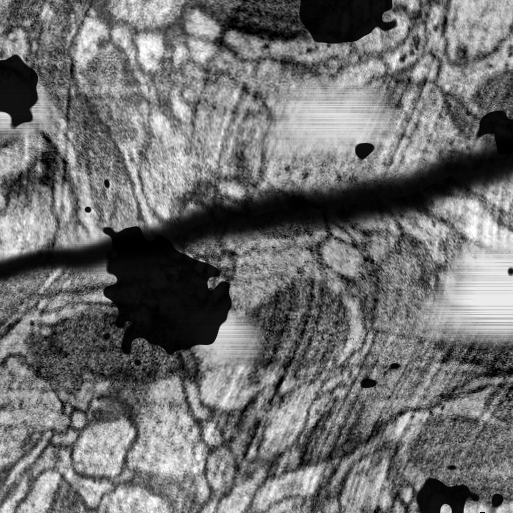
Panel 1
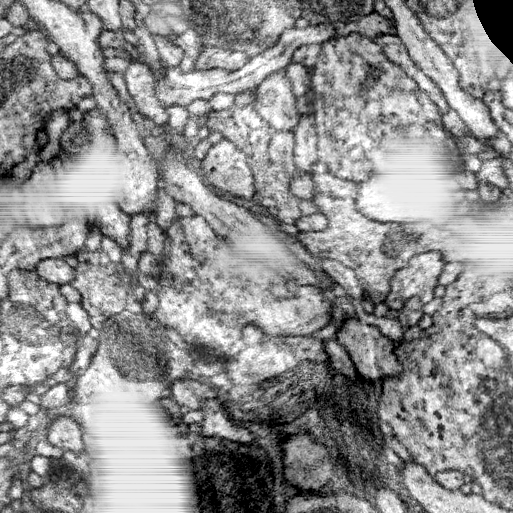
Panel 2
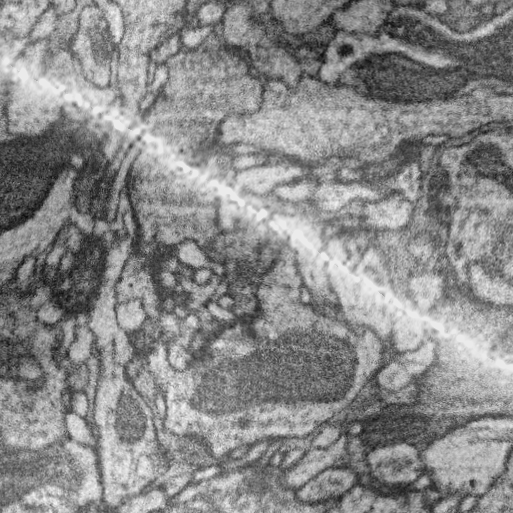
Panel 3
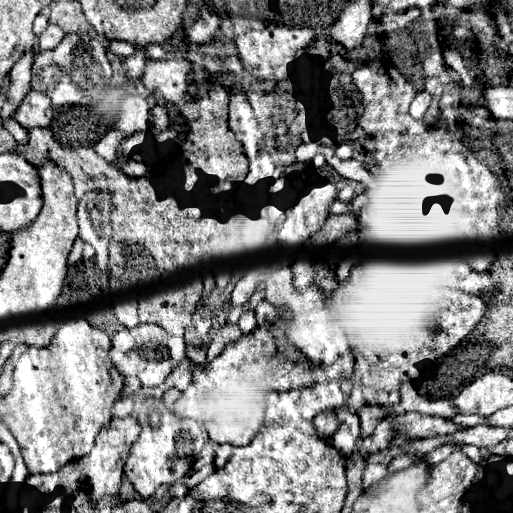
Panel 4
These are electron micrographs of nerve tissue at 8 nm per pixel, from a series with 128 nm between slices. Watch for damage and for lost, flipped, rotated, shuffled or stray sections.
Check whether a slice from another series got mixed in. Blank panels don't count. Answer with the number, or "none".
2

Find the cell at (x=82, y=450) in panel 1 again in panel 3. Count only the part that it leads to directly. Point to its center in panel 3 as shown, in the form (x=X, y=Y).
(x=128, y=455)

